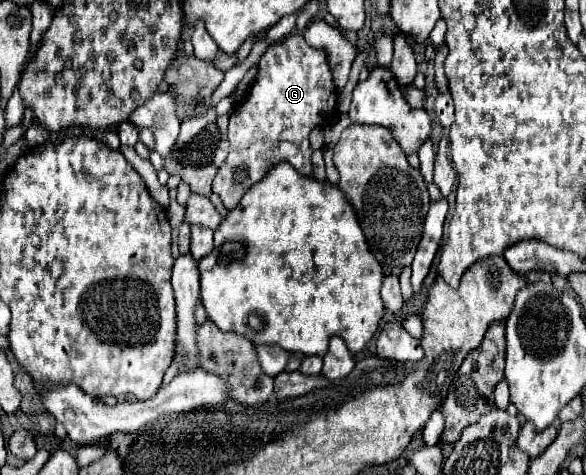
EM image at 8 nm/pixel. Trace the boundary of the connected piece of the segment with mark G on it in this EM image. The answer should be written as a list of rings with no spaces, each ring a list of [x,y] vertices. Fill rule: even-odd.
[[[301,34],[269,46],[259,60],[259,72],[245,100],[229,118],[231,152],[213,180],[213,192],[221,196],[227,210],[233,210],[241,196],[259,182],[277,162],[287,160],[299,174],[311,176],[309,132],[331,122],[337,110],[337,88],[323,48],[311,48]]]

